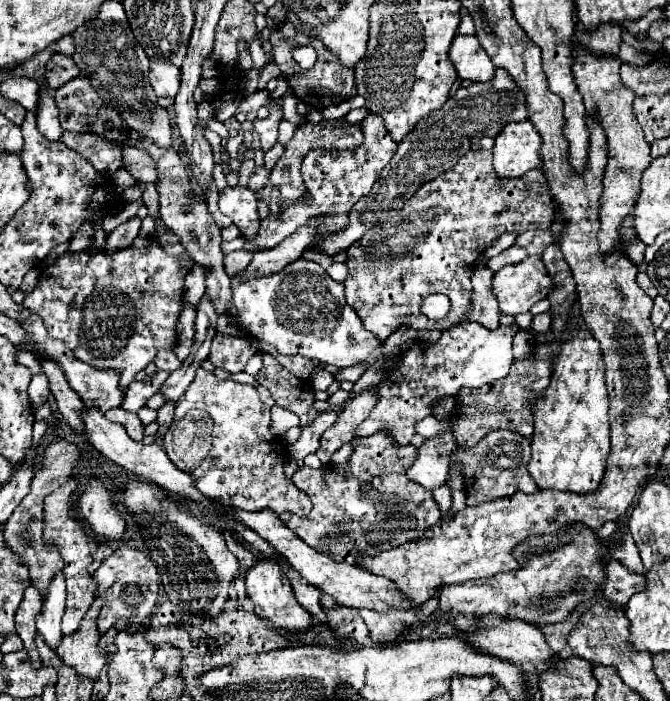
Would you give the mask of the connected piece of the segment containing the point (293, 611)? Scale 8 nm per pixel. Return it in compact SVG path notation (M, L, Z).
M260 560L258 564L254 564L246 572L246 592L254 604L254 612L262 620L268 620L270 624L274 624L276 628L282 628L284 632L288 632L292 636L300 636L300 634L308 632L308 628L312 628L312 616L298 604L288 578L282 574L282 570L278 568L276 562Z

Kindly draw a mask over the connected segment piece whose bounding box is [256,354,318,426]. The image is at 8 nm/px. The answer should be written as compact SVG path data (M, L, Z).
M264 354L264 366L258 372L258 384L268 388L278 406L294 412L300 418L300 426L310 424L316 418L316 410L312 410L314 390L308 380L292 376L286 368L278 364L278 360L270 354Z

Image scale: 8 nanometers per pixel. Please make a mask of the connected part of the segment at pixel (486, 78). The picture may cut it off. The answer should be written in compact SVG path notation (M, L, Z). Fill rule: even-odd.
M456 36L450 46L450 60L458 76L472 84L490 82L490 78L494 78L496 66L490 62L490 56L482 50L476 36Z

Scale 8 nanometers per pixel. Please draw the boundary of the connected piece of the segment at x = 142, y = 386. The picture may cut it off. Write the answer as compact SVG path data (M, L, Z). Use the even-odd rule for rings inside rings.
M156 372L154 376L146 376L146 380L142 382L132 382L124 390L124 400L120 408L128 412L138 412L146 404L146 400L158 392L158 388L166 378L168 378L168 372Z

